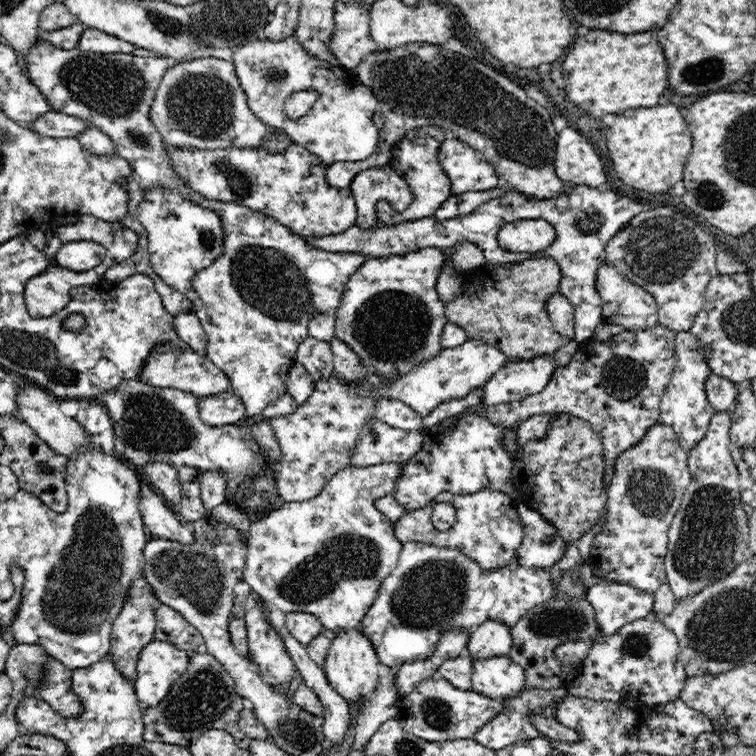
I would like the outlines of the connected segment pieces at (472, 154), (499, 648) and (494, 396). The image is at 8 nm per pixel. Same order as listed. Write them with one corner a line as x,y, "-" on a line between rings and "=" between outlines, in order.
446,138
440,145
440,165
452,180
452,195
490,192
502,181
492,164
479,151
453,138
=
486,620
472,629
465,653
474,662
482,657
507,656
511,648
509,626
499,620
=
552,354
532,360
510,360
485,382
483,404
508,404
542,392
553,375
553,360

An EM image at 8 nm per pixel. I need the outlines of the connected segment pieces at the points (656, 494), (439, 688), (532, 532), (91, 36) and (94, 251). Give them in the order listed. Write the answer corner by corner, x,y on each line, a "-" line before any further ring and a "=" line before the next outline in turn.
658,422
647,430
646,436
638,444
628,448
628,451
615,460
614,475
610,484
605,487
607,522
596,533
587,559
587,563
593,568
596,576
619,581
620,584
630,584
634,588
652,593
667,582
664,555
669,543
668,529
678,512
683,492
692,480
688,468
688,456
689,452
680,446
674,429
=
436,676
416,684
409,696
399,701
399,715
396,719
406,732
419,736
422,740
458,740
473,738
502,708
504,706
501,700
484,696
484,692
456,688
446,679
=
518,503
517,511
524,527
524,538
516,561
524,567
556,570
556,563
574,542
564,540
559,529
535,509
=
87,28
79,36
78,46
82,52
98,52
100,54
130,54
138,48
125,40
110,36
95,28
=
82,240
66,243
58,250
54,259
61,267
76,272
98,271
105,260
104,245

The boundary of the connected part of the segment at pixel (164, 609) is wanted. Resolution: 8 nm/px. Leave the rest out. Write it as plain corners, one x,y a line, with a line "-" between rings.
160,604
155,612
155,619
155,640
175,645
188,652
194,652
198,646
205,644
204,637
197,628
172,607

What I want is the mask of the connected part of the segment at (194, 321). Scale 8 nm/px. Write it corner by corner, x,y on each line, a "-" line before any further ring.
180,310
175,314
173,326
180,340
195,352
206,355
207,334
197,317
197,310

